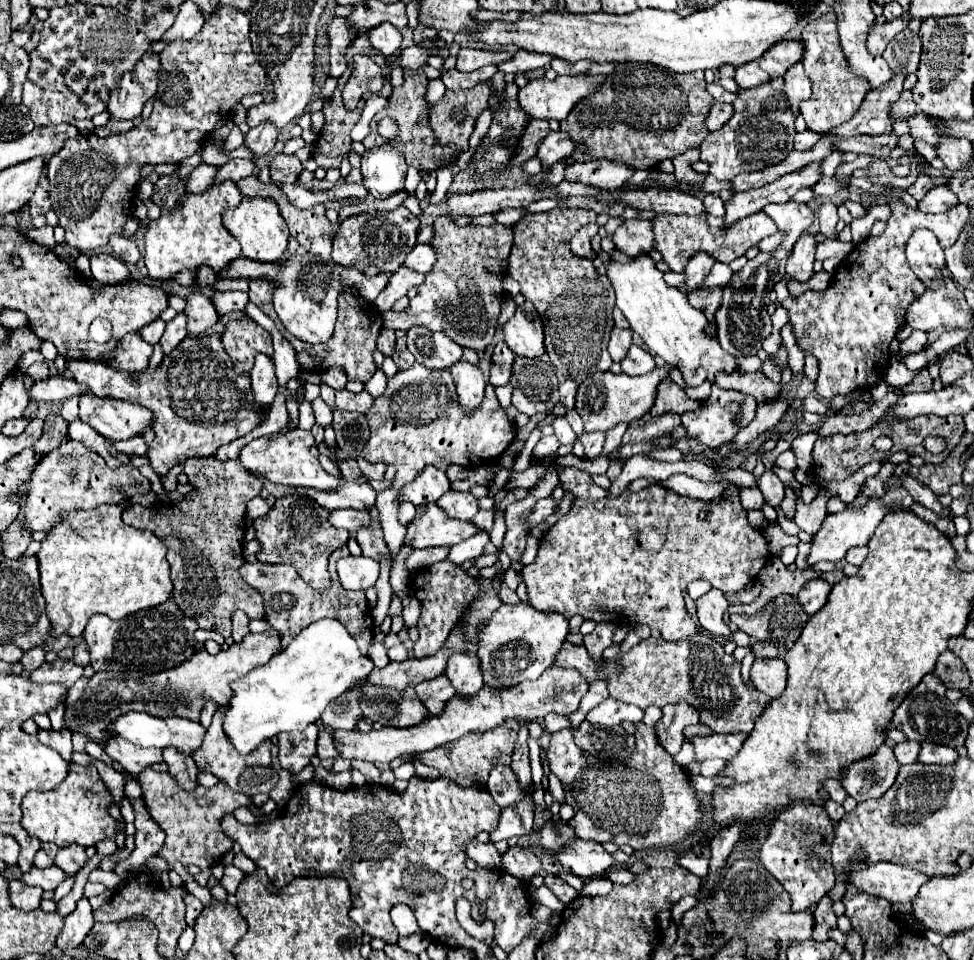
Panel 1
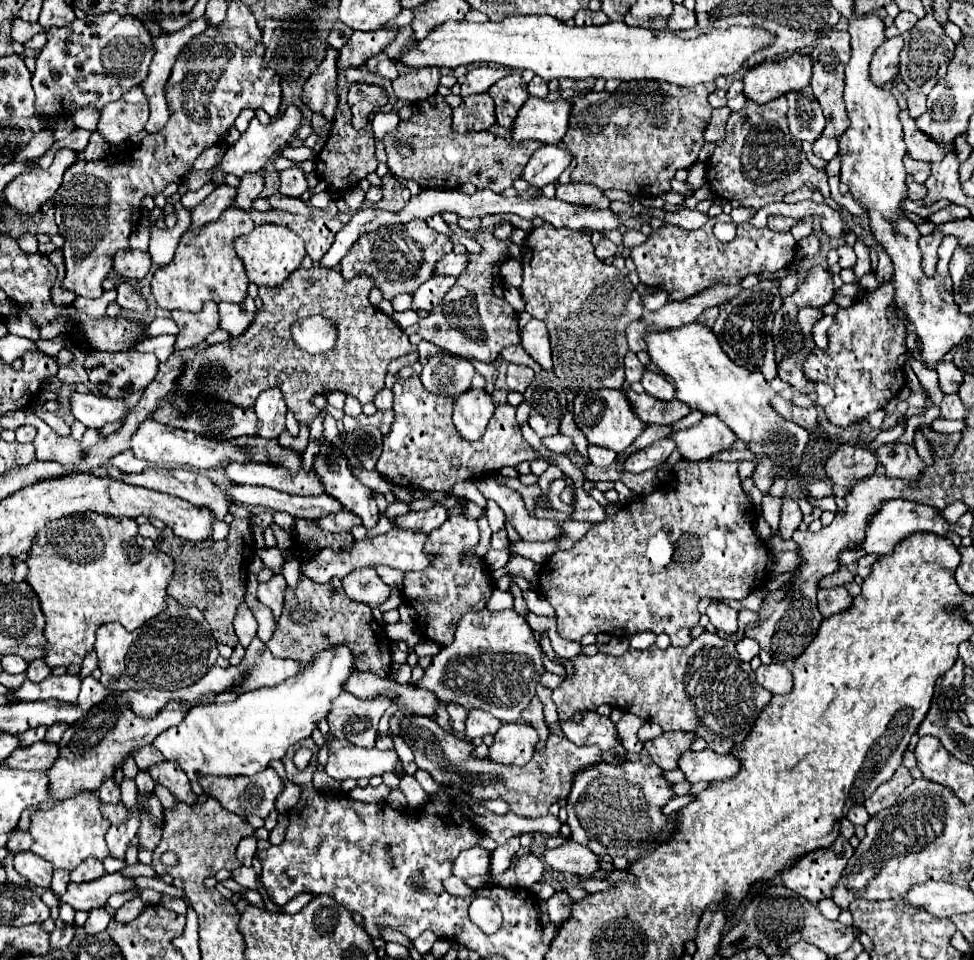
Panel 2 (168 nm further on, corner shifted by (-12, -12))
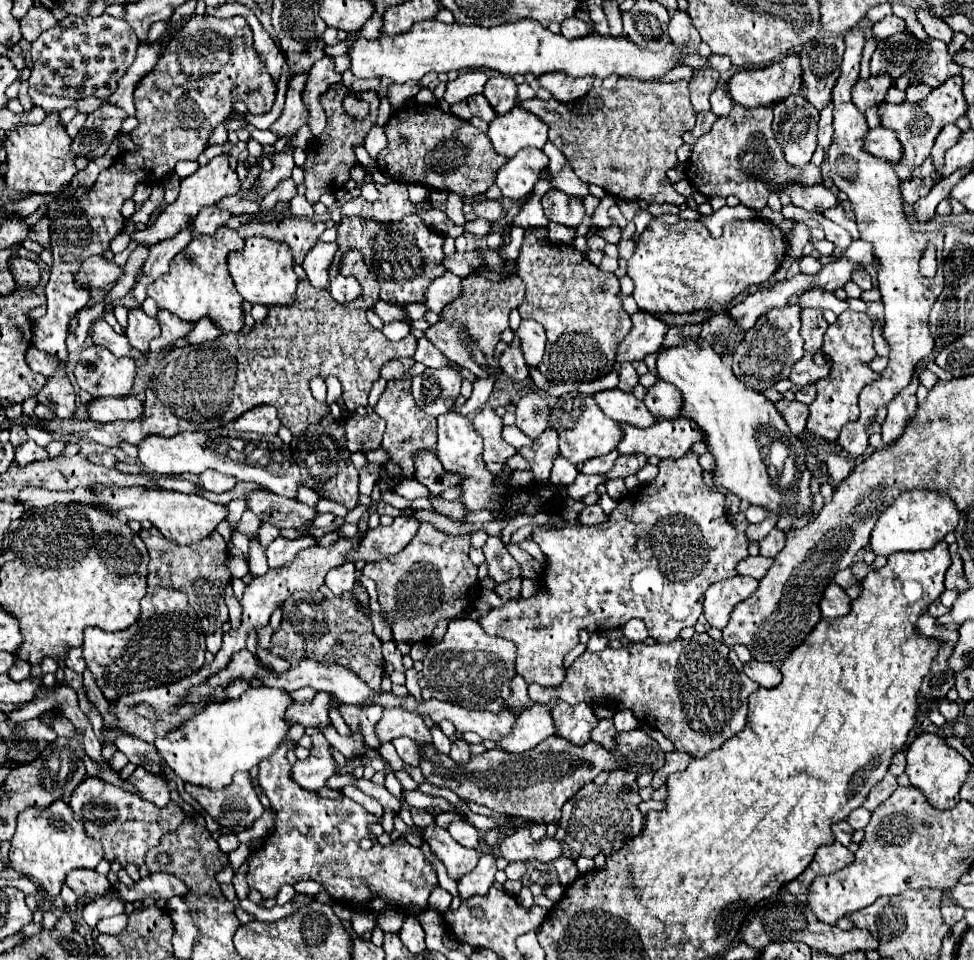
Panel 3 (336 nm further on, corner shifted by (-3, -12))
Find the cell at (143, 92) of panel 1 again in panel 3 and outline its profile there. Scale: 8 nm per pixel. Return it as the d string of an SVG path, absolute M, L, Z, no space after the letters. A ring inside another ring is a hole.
M103 104L99 106L93 114L87 116L83 128L79 130L79 134L73 138L73 154L75 156L87 156L89 160L103 156L107 152L107 148L111 146L113 138L117 138L123 120L129 114L119 108L117 104Z

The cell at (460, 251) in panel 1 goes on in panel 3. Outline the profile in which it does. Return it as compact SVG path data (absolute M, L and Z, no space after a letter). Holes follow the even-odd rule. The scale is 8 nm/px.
M479 274L463 278L461 284L463 294L459 296L459 300L453 300L451 304L447 304L447 308L441 310L439 322L429 326L425 330L425 336L451 362L471 370L479 378L487 378L495 374L495 346L501 340L501 332L509 326L509 312L523 302L525 286L519 276L503 278L501 284L491 284Z

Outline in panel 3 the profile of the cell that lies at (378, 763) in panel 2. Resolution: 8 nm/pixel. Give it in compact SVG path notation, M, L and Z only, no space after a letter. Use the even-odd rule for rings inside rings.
M305 728L305 734L311 736L313 748L307 760L297 760L293 766L293 780L305 790L319 790L339 768L337 760L331 754L331 744L319 728Z

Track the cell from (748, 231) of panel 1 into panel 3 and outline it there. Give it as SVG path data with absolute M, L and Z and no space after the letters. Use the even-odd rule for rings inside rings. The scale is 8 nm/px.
M651 220L645 232L639 238L635 254L629 260L627 276L635 282L633 298L641 310L653 310L655 314L683 314L705 310L715 302L731 302L747 286L767 280L781 266L780 257L786 254L785 237L780 229L763 220L739 220L723 228L719 238L713 238L701 222L677 222L663 224Z

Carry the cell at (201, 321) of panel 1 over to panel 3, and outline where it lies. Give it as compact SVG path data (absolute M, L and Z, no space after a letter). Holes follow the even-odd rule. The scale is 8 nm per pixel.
M159 310L157 318L161 324L161 336L151 340L151 352L161 352L165 348L171 348L175 340L185 338L187 332L191 332L191 328L195 326L195 324L187 324L185 320L179 320L177 316L171 316L171 312L167 310Z

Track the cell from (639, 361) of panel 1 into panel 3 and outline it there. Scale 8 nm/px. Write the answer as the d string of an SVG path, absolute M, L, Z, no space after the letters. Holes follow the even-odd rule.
M657 380L657 384L647 390L643 402L649 412L659 418L677 418L681 410L681 392L675 390L673 384Z

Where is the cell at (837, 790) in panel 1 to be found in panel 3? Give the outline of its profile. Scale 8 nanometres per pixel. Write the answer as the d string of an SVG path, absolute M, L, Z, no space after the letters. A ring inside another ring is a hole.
M855 808L855 810L849 814L847 822L849 822L849 826L851 826L851 828L861 830L861 828L865 828L865 826L867 826L869 818L871 818L871 812L869 812L869 810L865 810L865 808Z

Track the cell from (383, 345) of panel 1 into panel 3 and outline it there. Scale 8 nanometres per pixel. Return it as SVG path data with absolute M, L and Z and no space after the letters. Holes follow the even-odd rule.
M399 358L399 360L391 360L391 362L383 364L381 376L383 376L385 380L397 380L397 378L401 378L413 364L415 364L415 358Z

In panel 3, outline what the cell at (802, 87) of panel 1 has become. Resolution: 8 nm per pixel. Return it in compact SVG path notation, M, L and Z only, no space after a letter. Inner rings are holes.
M787 96L773 106L773 132L793 166L809 164L815 152L819 112L803 96Z

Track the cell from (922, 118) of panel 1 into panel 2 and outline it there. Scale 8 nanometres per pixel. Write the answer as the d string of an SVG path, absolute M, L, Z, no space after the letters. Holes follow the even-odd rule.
M908 110L900 112L900 122L902 122L908 156L912 156L914 160L936 162L936 160L942 160L954 148L954 142L948 144L946 148L940 148L940 144L932 144L932 140L928 140L928 136L922 136L922 132L916 128L914 118L908 114Z

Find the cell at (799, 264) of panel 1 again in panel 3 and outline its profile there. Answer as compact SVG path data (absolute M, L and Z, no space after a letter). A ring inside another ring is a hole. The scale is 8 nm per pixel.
M787 304L783 308L769 310L767 316L761 316L753 332L745 334L745 342L737 346L735 354L731 356L731 368L735 376L745 384L751 386L757 392L763 392L771 388L775 382L789 376L791 366L803 356L803 338L799 334L799 304Z

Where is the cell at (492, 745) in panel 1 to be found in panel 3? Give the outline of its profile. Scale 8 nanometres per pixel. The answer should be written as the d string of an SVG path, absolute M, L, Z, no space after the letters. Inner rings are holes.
M533 704L517 716L515 728L511 728L511 736L505 736L499 742L499 748L503 752L521 754L531 750L551 734L555 734L555 726L549 708L543 704Z

